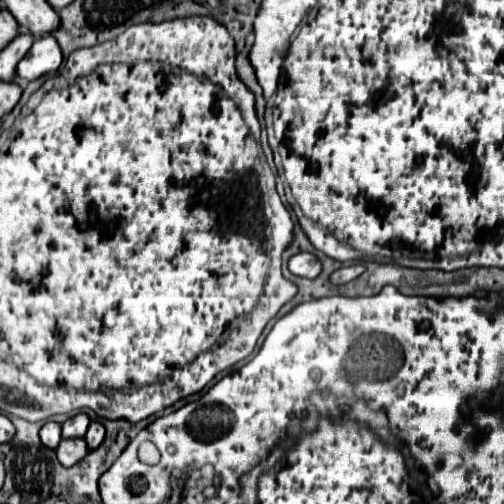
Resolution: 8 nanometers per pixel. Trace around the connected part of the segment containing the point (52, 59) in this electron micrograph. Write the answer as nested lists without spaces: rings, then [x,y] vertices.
[[[44,35],[34,39],[32,49],[20,61],[16,73],[28,81],[34,81],[46,73],[58,71],[62,65],[62,51],[52,35]]]

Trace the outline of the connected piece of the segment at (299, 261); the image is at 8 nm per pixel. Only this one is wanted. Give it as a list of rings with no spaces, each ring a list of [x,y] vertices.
[[[296,253],[288,259],[288,269],[292,275],[314,279],[320,273],[320,263],[312,253]]]

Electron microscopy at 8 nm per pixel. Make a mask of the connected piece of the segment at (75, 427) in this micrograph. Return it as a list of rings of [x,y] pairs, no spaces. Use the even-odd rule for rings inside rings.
[[[76,413],[62,425],[62,437],[84,437],[90,425],[90,417],[86,413]]]

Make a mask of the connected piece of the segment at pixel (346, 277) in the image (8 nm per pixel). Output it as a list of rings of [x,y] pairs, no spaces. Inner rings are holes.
[[[350,265],[350,267],[340,267],[330,275],[330,283],[334,285],[342,285],[348,283],[352,279],[356,279],[360,273],[364,271],[364,265]]]

